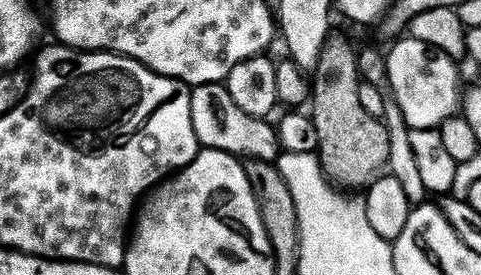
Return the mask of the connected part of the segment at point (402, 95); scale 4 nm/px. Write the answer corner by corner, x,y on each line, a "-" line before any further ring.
402,36
390,51
385,51
386,80
392,101
398,105
410,130
432,130
459,113
463,87
458,87
458,66
455,59
428,43
411,36

